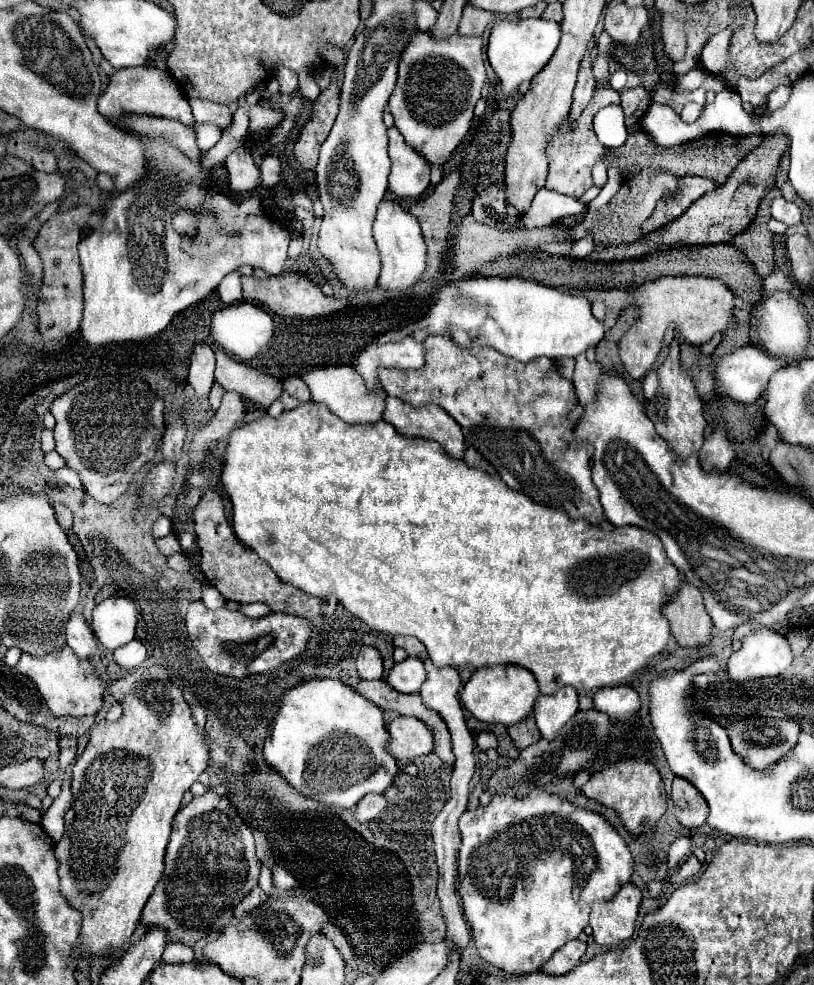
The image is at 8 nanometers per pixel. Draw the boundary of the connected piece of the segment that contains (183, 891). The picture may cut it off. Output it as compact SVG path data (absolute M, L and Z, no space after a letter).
M209 790L207 794L195 798L187 810L181 808L175 814L171 840L165 854L165 872L141 912L141 922L147 928L153 928L153 924L163 926L167 932L167 942L193 946L197 940L209 936L211 932L223 930L231 922L235 906L257 886L259 872L261 860L255 854L255 840L249 826L241 820L239 812L227 796L219 796L217 792Z

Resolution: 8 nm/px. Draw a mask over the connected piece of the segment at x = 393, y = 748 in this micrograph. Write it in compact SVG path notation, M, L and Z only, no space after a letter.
M397 716L387 724L387 732L389 732L387 750L399 762L411 762L433 750L431 730L417 718Z

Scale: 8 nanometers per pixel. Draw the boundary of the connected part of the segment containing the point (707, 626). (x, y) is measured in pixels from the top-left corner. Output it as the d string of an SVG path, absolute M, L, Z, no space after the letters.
M679 572L681 586L663 606L663 616L671 626L671 634L677 638L679 646L699 646L713 638L713 622L705 612L703 594L699 588L685 582L683 572Z

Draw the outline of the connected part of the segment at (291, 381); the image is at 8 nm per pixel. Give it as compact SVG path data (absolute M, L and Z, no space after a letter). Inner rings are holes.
M289 376L289 378L283 382L283 386L285 386L285 392L289 392L289 394L295 396L295 398L299 398L301 402L309 402L309 400L311 400L309 388L307 388L307 384L305 384L301 378Z

